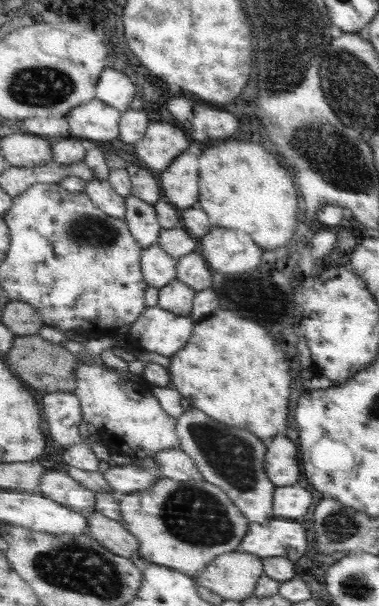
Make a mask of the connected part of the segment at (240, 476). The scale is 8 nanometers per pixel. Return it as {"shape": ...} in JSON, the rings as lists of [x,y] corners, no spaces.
{"shape":[[[190,406],[176,418],[174,432],[180,440],[178,448],[194,462],[202,480],[218,486],[230,498],[230,502],[238,508],[238,512],[246,518],[246,522],[266,524],[274,520],[272,498],[274,498],[276,486],[266,478],[266,472],[264,472],[262,456],[266,452],[266,444],[258,442],[254,434],[222,426],[210,420],[208,416],[204,416],[200,410]]]}

